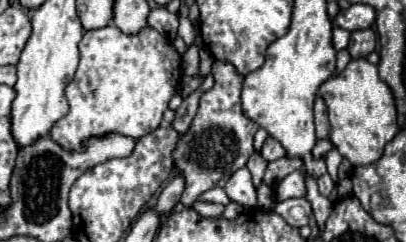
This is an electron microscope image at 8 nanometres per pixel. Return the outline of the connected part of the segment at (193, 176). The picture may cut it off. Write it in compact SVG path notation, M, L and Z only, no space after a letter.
M215 61L211 73L215 75L215 85L211 91L201 95L199 111L191 127L179 139L173 151L175 165L185 177L185 191L181 197L181 203L185 207L191 207L205 191L213 187L223 187L229 177L247 163L249 155L253 153L253 135L259 129L259 125L247 119L241 111L243 77L237 75L235 67L223 61Z

